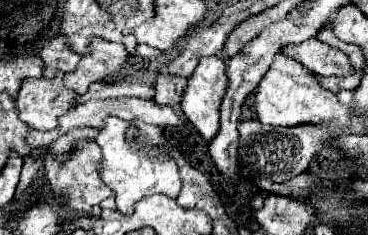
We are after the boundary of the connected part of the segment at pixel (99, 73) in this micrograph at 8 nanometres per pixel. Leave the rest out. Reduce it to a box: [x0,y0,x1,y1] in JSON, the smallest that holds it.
[65,37,127,93]

